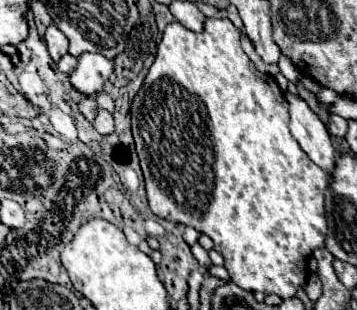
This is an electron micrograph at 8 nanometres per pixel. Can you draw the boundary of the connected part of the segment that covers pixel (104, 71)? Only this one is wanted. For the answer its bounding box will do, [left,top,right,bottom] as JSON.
[70,53,114,97]

